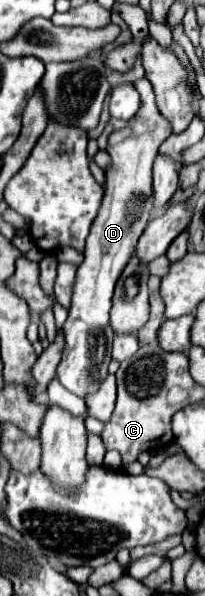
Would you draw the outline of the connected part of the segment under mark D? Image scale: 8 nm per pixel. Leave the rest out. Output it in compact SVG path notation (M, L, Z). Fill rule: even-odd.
M149 79L135 81L135 89L141 95L141 109L129 121L129 127L115 131L109 137L107 153L111 155L111 169L107 171L105 197L99 209L97 219L93 221L91 233L85 245L85 261L79 265L77 281L73 289L73 301L69 309L69 317L65 323L65 349L63 359L57 367L57 377L65 389L85 397L95 393L99 383L107 375L107 367L111 361L111 343L115 331L109 327L109 307L113 297L113 287L133 257L135 245L153 215L153 191L151 191L151 167L157 157L159 145L171 135L171 125L161 117L155 107L155 95ZM91 349L105 349L103 361L97 363ZM93 369L99 375L93 375Z

